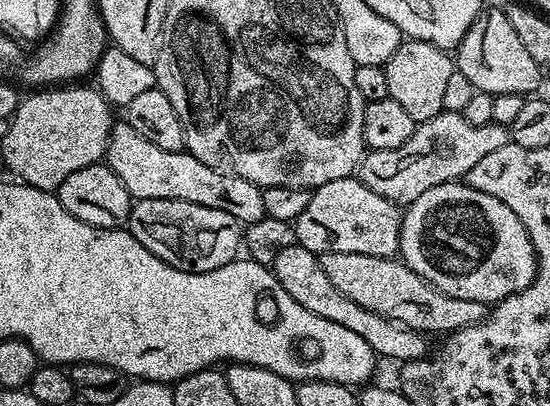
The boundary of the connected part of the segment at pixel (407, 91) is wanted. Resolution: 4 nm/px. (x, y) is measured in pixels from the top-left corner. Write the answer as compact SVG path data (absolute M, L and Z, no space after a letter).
M406 38L396 50L396 54L388 58L384 67L390 99L400 102L400 106L404 106L407 114L412 114L415 122L427 120L443 112L444 89L448 78L456 70L455 61L447 49Z

